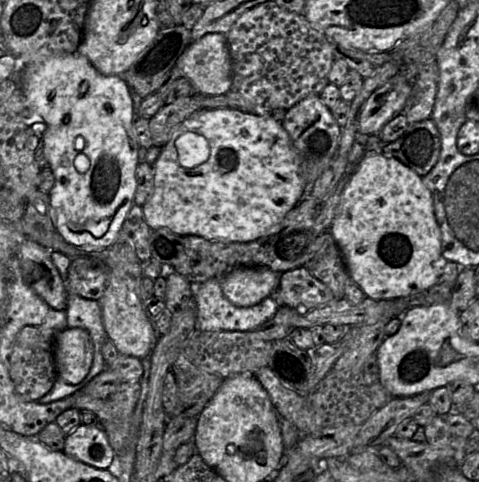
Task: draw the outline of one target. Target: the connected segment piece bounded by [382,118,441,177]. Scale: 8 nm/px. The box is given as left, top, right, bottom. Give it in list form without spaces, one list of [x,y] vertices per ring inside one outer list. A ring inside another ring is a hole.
[[[432,118],[410,123],[398,139],[382,145],[385,156],[398,159],[421,177],[437,163],[440,151],[440,133]]]

